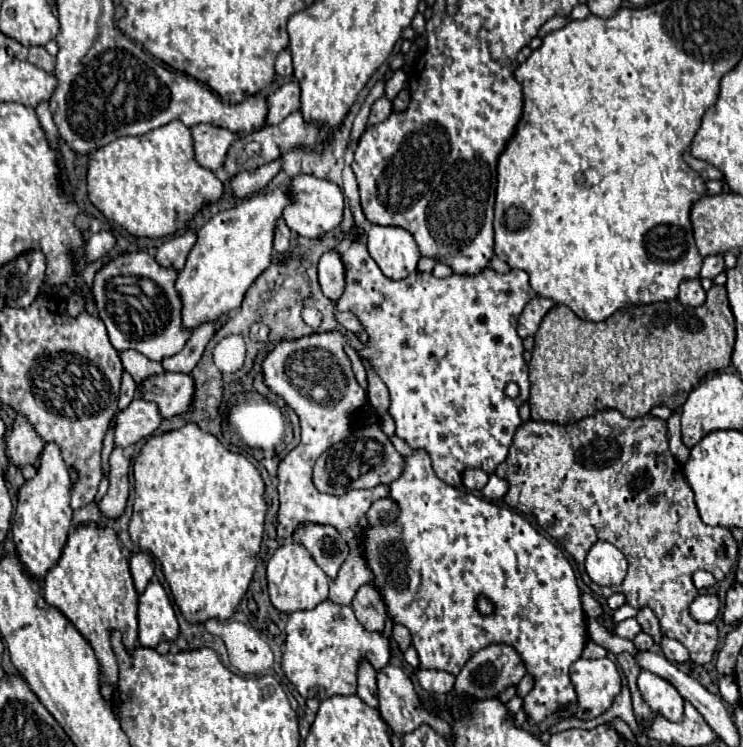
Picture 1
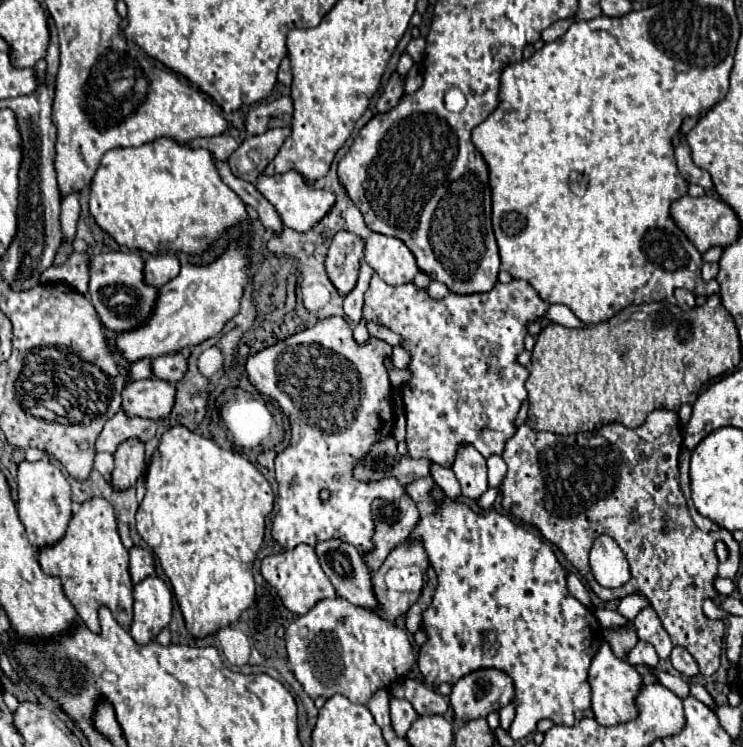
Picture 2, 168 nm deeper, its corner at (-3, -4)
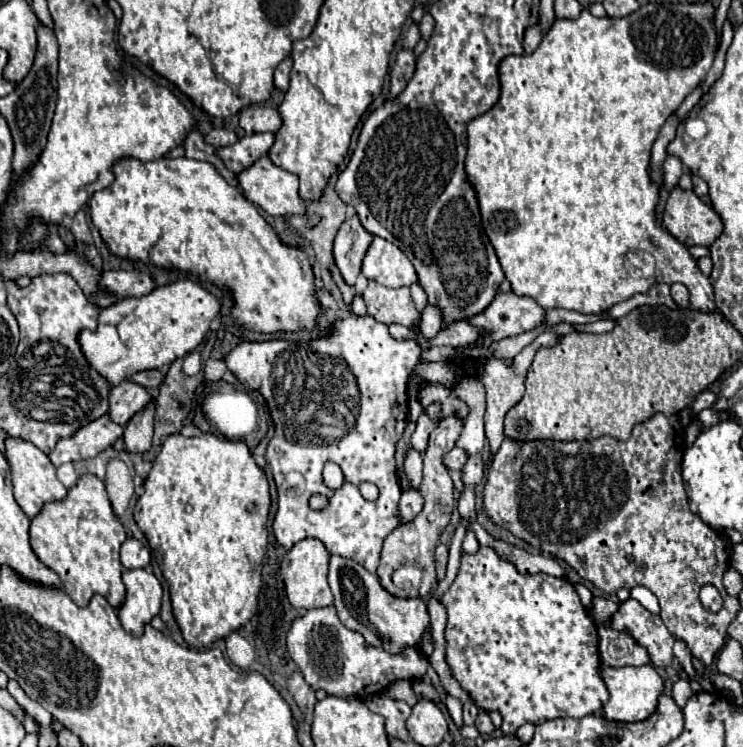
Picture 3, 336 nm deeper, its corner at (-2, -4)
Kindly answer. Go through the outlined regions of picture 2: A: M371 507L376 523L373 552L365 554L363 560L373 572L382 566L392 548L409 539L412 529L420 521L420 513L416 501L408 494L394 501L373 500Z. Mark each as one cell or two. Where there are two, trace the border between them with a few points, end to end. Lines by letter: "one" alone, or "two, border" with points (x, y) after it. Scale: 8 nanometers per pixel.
A: one

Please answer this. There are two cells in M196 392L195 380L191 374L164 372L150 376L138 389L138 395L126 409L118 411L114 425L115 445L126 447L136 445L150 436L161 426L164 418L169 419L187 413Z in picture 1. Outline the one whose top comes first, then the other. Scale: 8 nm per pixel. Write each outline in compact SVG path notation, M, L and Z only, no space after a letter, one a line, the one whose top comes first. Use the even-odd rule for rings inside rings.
M166 371L144 380L137 396L157 404L161 415L169 419L187 413L195 392L195 380L190 373Z
M135 397L126 409L118 411L114 425L115 445L126 447L136 445L150 436L161 426L164 416L158 411L157 404Z

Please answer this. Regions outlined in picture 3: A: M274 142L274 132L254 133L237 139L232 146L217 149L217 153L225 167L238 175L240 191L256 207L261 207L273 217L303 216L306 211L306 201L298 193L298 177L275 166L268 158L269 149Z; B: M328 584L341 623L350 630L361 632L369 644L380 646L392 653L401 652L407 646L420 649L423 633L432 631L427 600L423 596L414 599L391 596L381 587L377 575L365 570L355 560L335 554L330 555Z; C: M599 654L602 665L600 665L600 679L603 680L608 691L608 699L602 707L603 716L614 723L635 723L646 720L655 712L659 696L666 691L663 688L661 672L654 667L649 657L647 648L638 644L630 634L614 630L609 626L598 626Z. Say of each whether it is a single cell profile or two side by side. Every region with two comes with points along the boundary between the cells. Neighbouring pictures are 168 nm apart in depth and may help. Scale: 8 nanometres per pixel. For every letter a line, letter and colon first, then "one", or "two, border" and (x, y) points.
A: two, border (267, 156), (265, 155), (257, 159), (249, 167), (237, 174)
B: one
C: two, border (602, 665), (637, 666), (647, 663), (651, 665)

